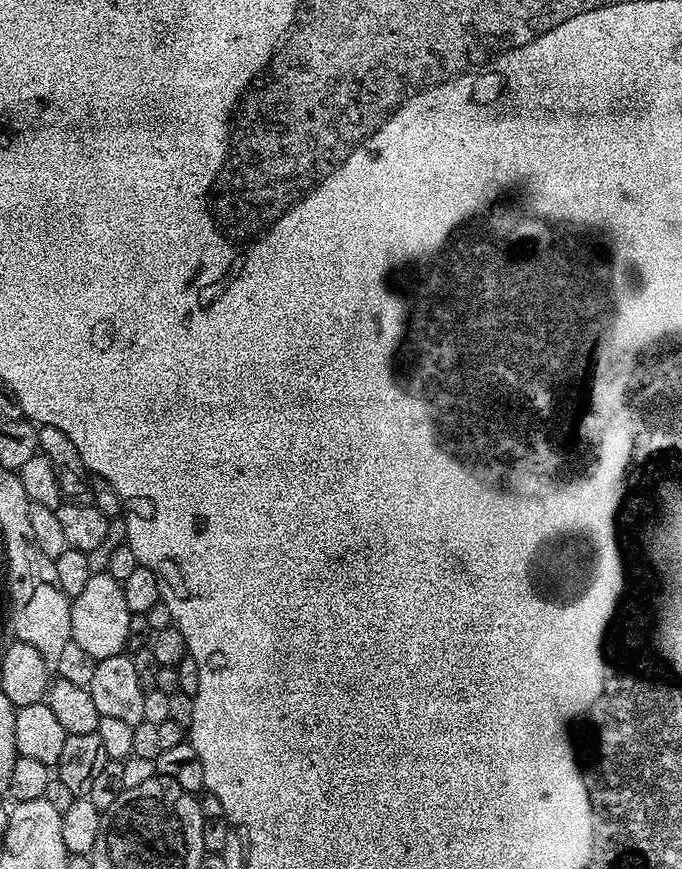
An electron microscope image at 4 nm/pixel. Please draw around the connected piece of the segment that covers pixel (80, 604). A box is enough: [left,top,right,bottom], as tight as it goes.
[70,572,134,660]

